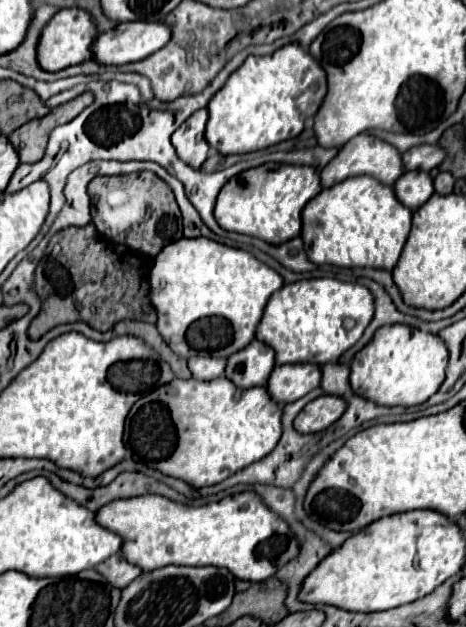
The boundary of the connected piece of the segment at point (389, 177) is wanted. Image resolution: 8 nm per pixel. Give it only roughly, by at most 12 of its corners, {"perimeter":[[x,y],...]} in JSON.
{"perimeter":[[359,134],[321,170],[323,188],[371,174],[393,186],[403,172],[393,144]]}

